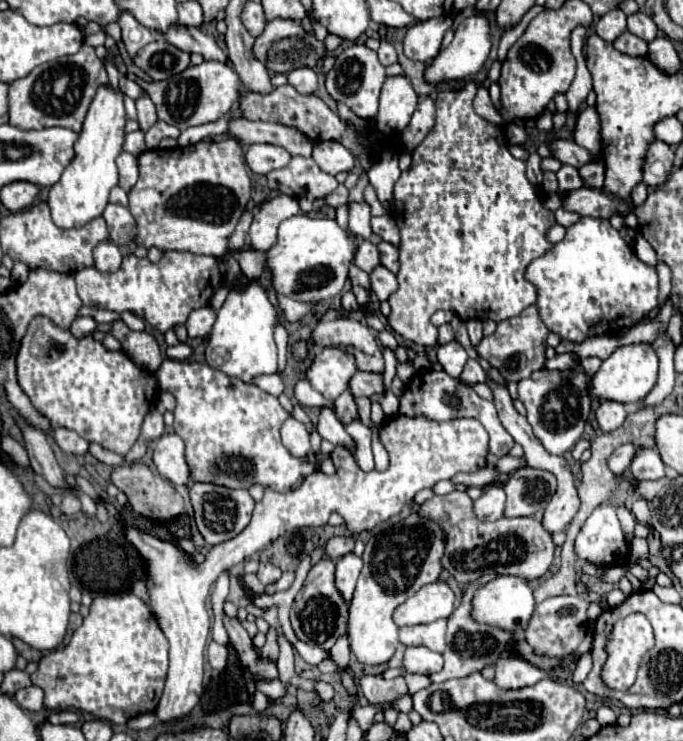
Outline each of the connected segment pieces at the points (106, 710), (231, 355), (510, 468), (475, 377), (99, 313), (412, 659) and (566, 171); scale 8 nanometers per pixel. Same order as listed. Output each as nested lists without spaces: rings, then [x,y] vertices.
[[[135,594],[97,596],[89,606],[89,616],[83,618],[83,624],[71,636],[71,642],[65,648],[57,648],[43,656],[39,660],[37,672],[31,674],[31,682],[45,690],[45,706],[51,710],[75,708],[85,710],[99,720],[127,724],[127,720],[131,720],[133,716],[155,712],[167,678],[167,650],[169,642],[147,602],[143,602]]]
[[[251,280],[243,292],[231,290],[225,304],[217,312],[217,320],[205,348],[205,362],[229,378],[251,382],[255,376],[277,372],[277,346],[273,326],[277,324],[277,308],[269,302],[267,292],[257,280]]]
[[[503,456],[495,462],[495,470],[497,474],[513,474],[517,468],[527,466],[523,458],[513,458],[513,456]]]
[[[469,360],[465,364],[465,370],[461,372],[459,380],[463,384],[469,384],[471,386],[471,384],[477,384],[477,382],[485,382],[487,380],[487,374],[483,372],[483,368],[481,368],[481,364],[477,360]]]
[[[81,306],[79,308],[79,316],[93,316],[97,322],[115,322],[115,320],[121,318],[117,312],[97,310],[97,308],[87,308],[87,306]]]
[[[411,646],[405,650],[403,666],[411,674],[433,674],[443,668],[443,656],[425,648],[425,646]]]
[[[561,166],[561,170],[557,172],[558,180],[558,194],[564,194],[571,191],[571,189],[577,189],[584,186],[584,182],[579,176],[579,170],[573,168],[573,166]]]

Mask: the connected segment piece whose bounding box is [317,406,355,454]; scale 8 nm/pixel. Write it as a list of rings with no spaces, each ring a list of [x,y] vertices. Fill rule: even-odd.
[[[323,406],[321,412],[319,412],[317,432],[321,434],[321,438],[329,440],[331,444],[349,448],[349,452],[355,454],[355,440],[347,434],[347,430],[343,428],[343,424],[335,418],[335,414],[331,412],[331,408],[327,408],[327,406]]]

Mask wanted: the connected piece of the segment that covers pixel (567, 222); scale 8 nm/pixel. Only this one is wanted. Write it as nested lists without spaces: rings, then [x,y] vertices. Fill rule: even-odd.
[[[559,208],[559,210],[555,212],[555,220],[557,220],[557,224],[561,224],[563,228],[567,228],[567,226],[571,226],[571,224],[575,224],[575,222],[579,220],[579,214],[567,212],[567,210]]]

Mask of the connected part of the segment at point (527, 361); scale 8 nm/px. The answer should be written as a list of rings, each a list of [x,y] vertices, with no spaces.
[[[529,306],[519,316],[513,316],[509,320],[503,320],[497,324],[495,334],[483,336],[483,340],[475,346],[477,354],[485,358],[507,382],[517,382],[523,378],[529,378],[535,370],[541,370],[545,366],[545,348],[547,348],[547,334],[549,330],[541,322],[537,308]]]

